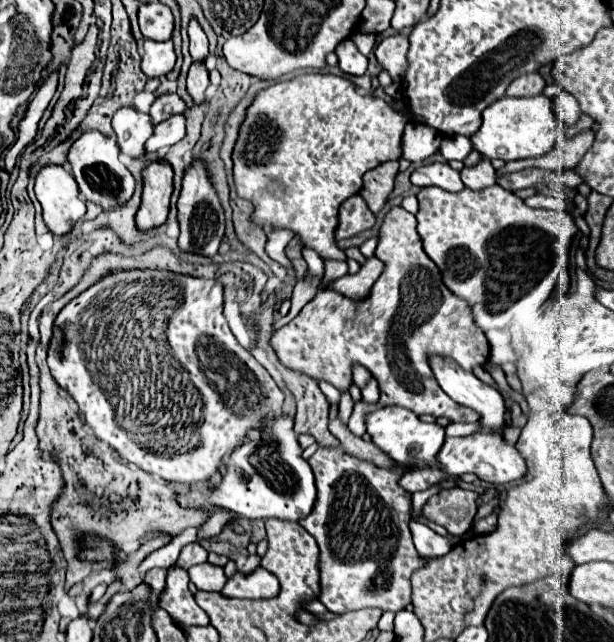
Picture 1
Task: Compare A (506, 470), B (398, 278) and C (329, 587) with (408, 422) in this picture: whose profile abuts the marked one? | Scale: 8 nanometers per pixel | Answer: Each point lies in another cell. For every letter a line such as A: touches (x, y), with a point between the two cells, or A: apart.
A: touches (440, 451)
B: touches (398, 406)
C: touches (415, 465)

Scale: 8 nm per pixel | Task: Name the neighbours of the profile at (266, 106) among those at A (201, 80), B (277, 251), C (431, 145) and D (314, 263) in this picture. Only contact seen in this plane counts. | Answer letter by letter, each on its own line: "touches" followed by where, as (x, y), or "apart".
A: apart
B: touches (282, 227)
C: touches (401, 139)
D: touches (310, 248)

